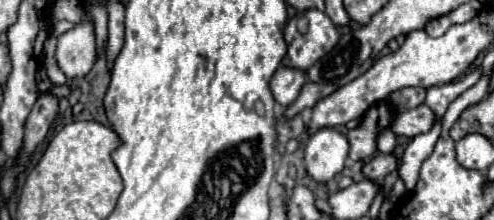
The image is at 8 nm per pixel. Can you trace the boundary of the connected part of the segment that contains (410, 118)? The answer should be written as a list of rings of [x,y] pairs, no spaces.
[[[420,104],[418,108],[400,112],[400,114],[394,118],[394,122],[392,122],[390,128],[392,128],[398,136],[414,138],[414,136],[418,136],[418,134],[428,132],[434,122],[436,122],[436,114],[434,114],[426,104]]]

